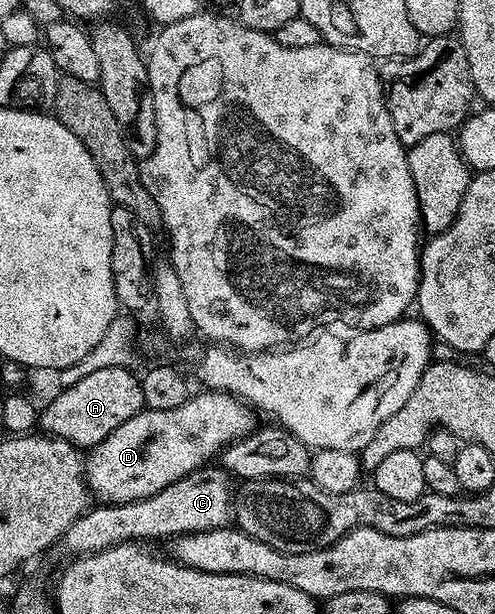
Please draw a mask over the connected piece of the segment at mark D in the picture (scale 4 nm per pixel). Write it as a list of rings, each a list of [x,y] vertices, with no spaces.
[[[201,390],[201,393],[190,395],[183,406],[175,406],[175,410],[151,410],[145,408],[136,412],[123,426],[118,426],[114,432],[107,434],[103,442],[94,448],[88,449],[84,457],[85,483],[89,491],[102,504],[126,504],[143,498],[151,498],[151,494],[159,494],[171,482],[179,482],[187,474],[196,472],[197,469],[206,467],[209,460],[220,454],[231,442],[249,435],[254,431],[254,409],[227,392]]]

